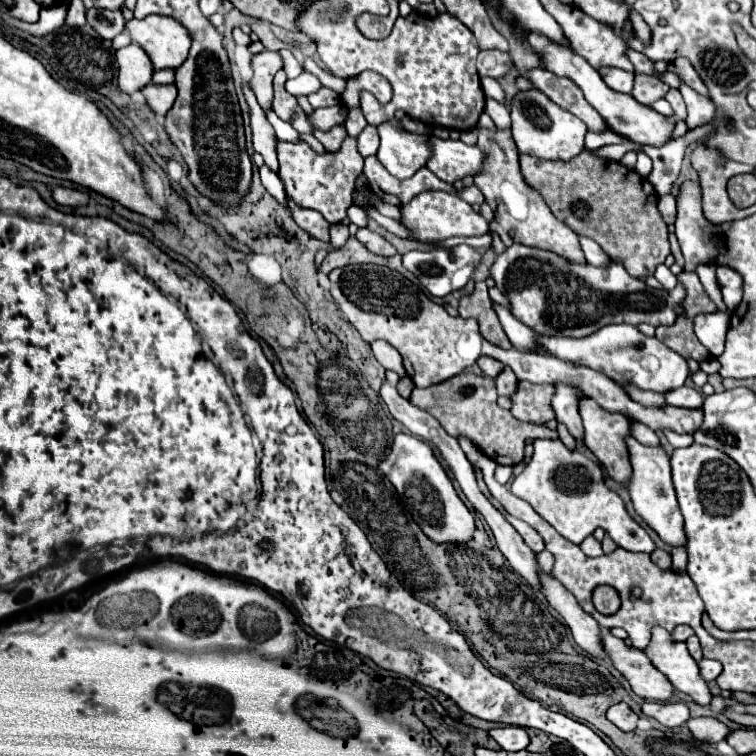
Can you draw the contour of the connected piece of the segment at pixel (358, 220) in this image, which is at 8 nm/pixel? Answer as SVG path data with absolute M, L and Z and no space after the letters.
M351 204L347 210L347 218L357 224L357 226L365 226L367 224L367 214L363 212L363 208L359 208L357 204Z

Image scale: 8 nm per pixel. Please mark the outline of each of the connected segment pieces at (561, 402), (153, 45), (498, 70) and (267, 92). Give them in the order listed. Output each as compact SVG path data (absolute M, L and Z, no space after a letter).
M565 382L553 384L555 386L555 394L551 400L553 412L557 422L565 424L567 430L571 432L571 436L577 442L583 442L583 430L581 430L581 416L577 414L577 398L587 398L583 390L577 390L577 386L569 386Z
M145 16L143 20L129 20L125 24L131 40L139 44L155 70L177 68L185 62L191 36L177 20L169 16Z
M481 50L477 56L477 70L481 76L491 76L491 78L501 78L509 74L515 66L513 58L509 52L501 50Z
M263 50L251 58L251 68L253 68L253 78L249 80L251 90L255 92L263 112L271 110L273 102L273 76L277 70L283 68L281 56L277 52Z

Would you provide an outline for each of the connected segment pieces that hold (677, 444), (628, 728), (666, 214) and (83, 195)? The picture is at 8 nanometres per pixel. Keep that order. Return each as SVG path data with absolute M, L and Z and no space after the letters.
M665 430L665 436L669 440L669 444L673 448L681 448L681 446L689 446L693 442L693 436L691 434L677 434L673 430Z
M615 704L609 708L607 712L607 718L619 728L619 730L625 730L625 732L633 732L637 728L637 720L639 716L627 706L627 704Z
M663 194L663 196L659 196L659 202L657 202L657 208L659 208L659 212L663 214L663 220L667 222L667 224L673 224L675 222L675 198L673 198L673 194Z
M57 186L57 188L53 188L53 200L63 206L87 206L89 194L83 190L77 190L77 188Z

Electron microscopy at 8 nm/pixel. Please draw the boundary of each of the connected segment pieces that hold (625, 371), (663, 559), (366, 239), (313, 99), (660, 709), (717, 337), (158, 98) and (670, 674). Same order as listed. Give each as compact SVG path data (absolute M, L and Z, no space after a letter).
M609 324L609 326L603 326L601 330L597 330L595 334L577 338L577 340L575 338L547 338L547 336L539 336L539 340L541 340L543 348L549 354L553 354L555 358L581 362L581 364L613 378L619 386L623 386L625 382L633 382L639 388L665 392L665 390L683 386L683 382L689 374L689 366L683 356L669 350L657 338L647 338L635 326L627 326L627 324Z
M659 548L653 550L651 552L651 560L653 560L653 564L657 564L663 570L669 570L671 568L671 554L665 552L665 550L659 550Z
M359 228L355 238L373 254L379 254L379 256L395 256L397 254L397 250L385 238L381 238L379 234L375 234L369 228Z
M319 88L315 94L309 94L307 100L309 100L309 104L311 104L313 108L333 106L333 104L339 102L339 94L333 92L333 90L329 90L329 88Z
M645 702L641 706L643 714L649 718L655 718L667 728L677 728L689 720L689 708L683 702L669 702L669 704L659 704L659 702Z
M721 310L713 314L699 314L695 318L695 334L713 356L719 356L723 352L727 326L729 326L729 316Z
M147 84L143 90L143 96L147 100L147 106L157 114L157 116L165 116L177 96L177 88L173 84L167 86L155 86L155 84Z
M653 628L653 636L649 646L645 648L645 654L651 664L657 666L657 670L661 670L679 692L691 696L705 708L711 706L713 692L699 674L699 666L687 652L685 642L675 642L667 630Z

